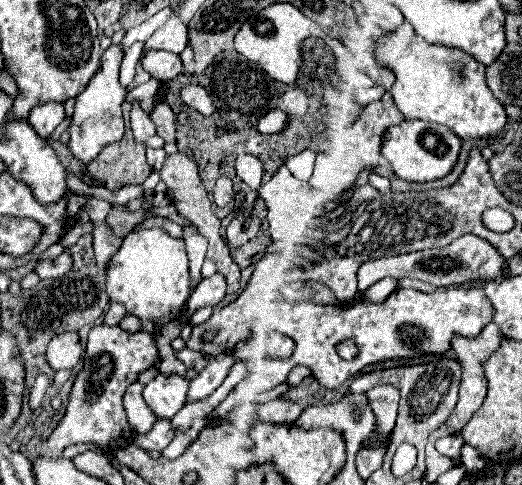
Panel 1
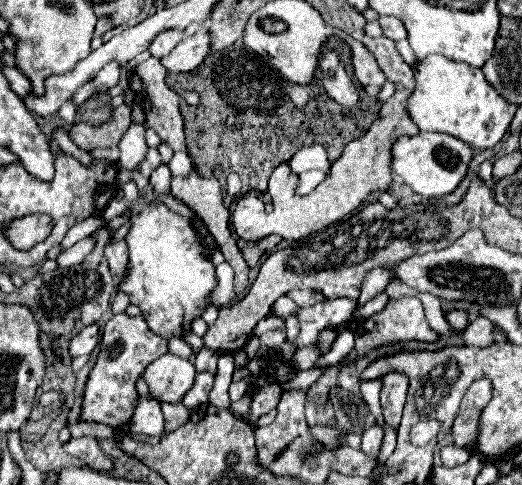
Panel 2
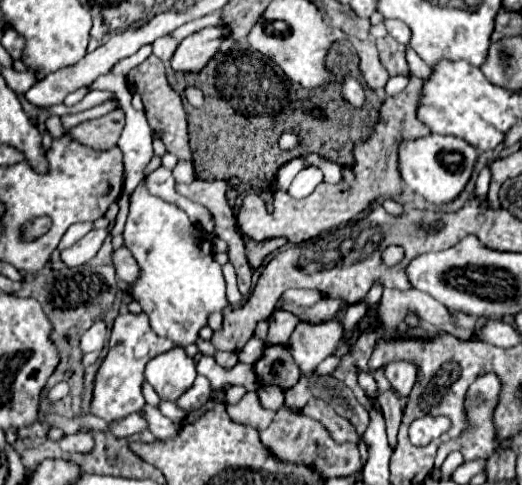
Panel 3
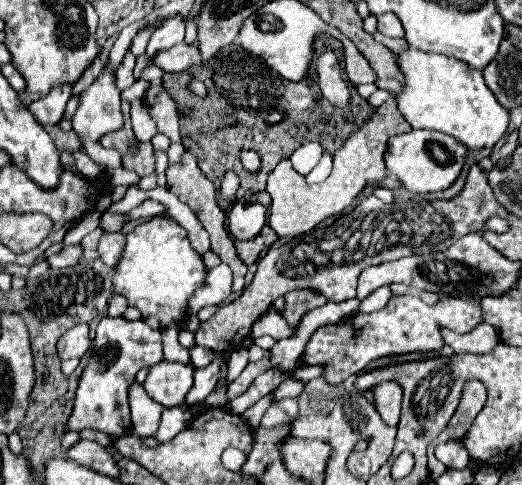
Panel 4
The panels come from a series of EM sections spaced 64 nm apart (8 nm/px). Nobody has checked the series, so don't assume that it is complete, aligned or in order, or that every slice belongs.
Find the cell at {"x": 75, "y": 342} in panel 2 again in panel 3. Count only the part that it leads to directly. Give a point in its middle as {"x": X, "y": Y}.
{"x": 95, "y": 340}

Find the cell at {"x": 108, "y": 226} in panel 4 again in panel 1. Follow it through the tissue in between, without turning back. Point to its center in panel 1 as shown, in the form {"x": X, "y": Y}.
{"x": 121, "y": 222}

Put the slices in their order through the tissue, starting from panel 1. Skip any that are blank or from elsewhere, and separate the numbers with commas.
1, 4, 2, 3

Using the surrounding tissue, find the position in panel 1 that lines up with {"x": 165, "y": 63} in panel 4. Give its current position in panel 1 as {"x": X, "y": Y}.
{"x": 163, "y": 69}

